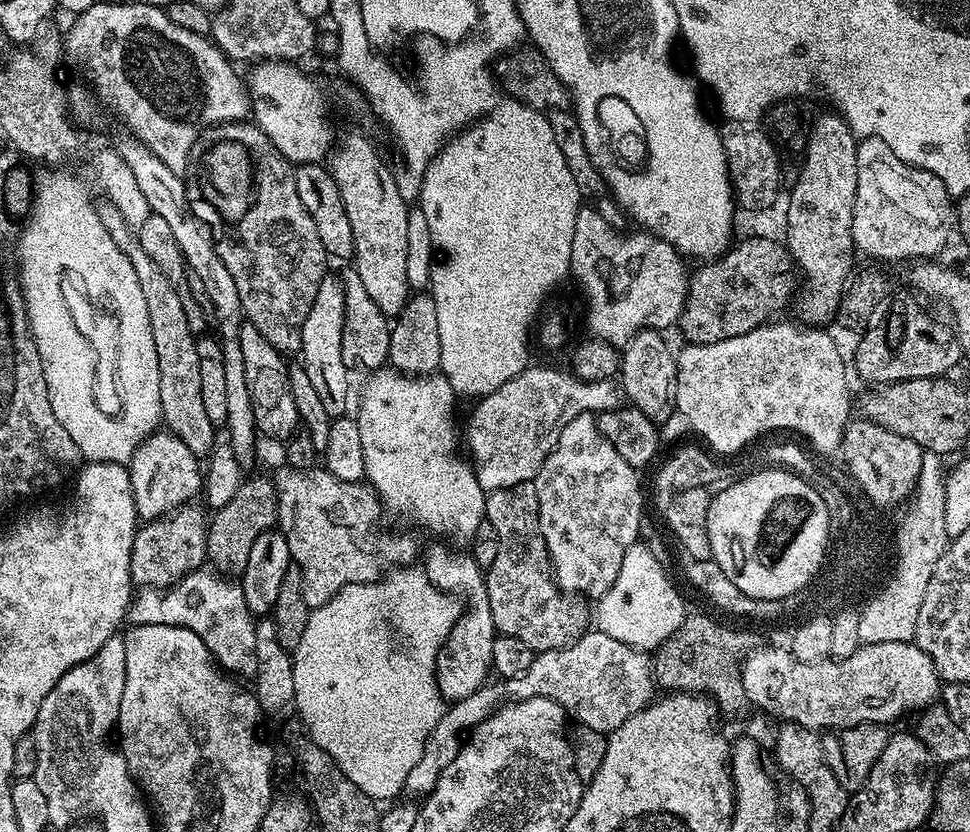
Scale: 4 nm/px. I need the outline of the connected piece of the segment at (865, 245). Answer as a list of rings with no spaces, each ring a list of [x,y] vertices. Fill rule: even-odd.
[[[865,136],[856,145],[858,154],[858,194],[854,198],[852,243],[857,253],[865,252],[876,260],[908,260],[932,258],[954,232],[954,200],[948,195],[942,178],[912,164],[902,162],[882,138]]]

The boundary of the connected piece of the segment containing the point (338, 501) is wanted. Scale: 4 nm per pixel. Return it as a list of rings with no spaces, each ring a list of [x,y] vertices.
[[[280,466],[274,483],[278,531],[286,538],[293,565],[304,579],[309,609],[330,602],[347,584],[368,584],[381,579],[393,566],[415,561],[416,544],[410,537],[384,532],[380,525],[382,505],[371,484],[342,482],[323,466]]]

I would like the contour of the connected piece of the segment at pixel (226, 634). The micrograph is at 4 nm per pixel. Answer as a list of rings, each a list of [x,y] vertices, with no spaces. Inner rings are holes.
[[[207,567],[199,568],[181,578],[179,584],[163,590],[140,588],[128,606],[126,620],[129,625],[165,624],[184,627],[198,634],[208,647],[213,661],[233,677],[255,677],[258,654],[254,647],[257,621],[242,598],[242,590],[235,579]]]

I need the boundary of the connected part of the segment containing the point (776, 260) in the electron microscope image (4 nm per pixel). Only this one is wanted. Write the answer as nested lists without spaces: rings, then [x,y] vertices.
[[[752,236],[691,273],[678,329],[688,344],[713,344],[761,328],[798,292],[798,276],[787,247],[768,236]]]

